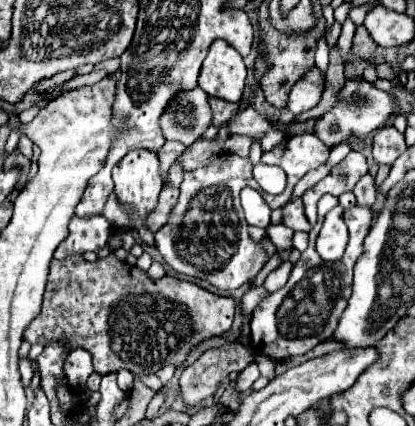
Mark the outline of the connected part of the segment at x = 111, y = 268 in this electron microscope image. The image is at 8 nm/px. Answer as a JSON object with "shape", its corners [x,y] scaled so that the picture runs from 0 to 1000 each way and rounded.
{"shape":[[[275,596],[236,606],[231,615],[207,615],[198,601],[169,601],[159,610],[125,610],[120,643],[106,681],[106,709],[96,737],[72,756],[58,793],[72,808],[116,803],[169,803],[169,822],[202,817],[222,831],[227,873],[260,878],[275,869],[313,869],[318,878],[352,883],[376,878],[400,854],[439,859],[467,812],[492,798],[535,789],[554,775],[564,751],[564,704],[535,700],[496,685],[492,676],[395,648],[386,657],[361,657],[352,638],[284,610]]]}

